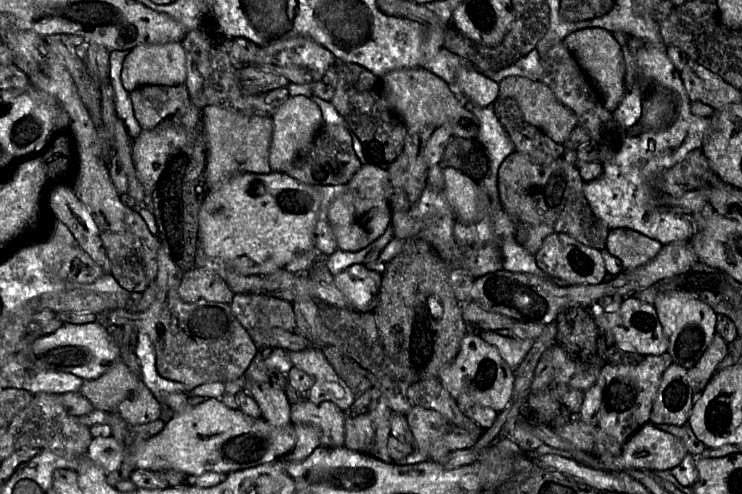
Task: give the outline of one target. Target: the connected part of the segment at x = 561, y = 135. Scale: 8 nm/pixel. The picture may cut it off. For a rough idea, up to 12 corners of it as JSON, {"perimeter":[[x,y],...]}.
{"perimeter":[[504,78],[513,98],[524,119],[563,144],[578,124],[541,80]]}

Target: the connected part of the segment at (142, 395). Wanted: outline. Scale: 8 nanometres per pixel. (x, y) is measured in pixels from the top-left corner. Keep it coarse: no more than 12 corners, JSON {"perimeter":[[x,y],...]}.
{"perimeter":[[123,361],[79,390],[129,424],[160,419],[161,405]]}

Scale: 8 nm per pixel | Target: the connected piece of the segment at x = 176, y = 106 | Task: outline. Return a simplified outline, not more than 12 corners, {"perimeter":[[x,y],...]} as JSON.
{"perimeter":[[186,84],[144,85],[129,93],[143,130],[190,103]]}

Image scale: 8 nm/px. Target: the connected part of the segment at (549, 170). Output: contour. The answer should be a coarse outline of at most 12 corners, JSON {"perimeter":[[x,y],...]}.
{"perimeter":[[516,150],[498,171],[517,243],[535,255],[565,233],[605,248],[610,229],[577,166]]}

